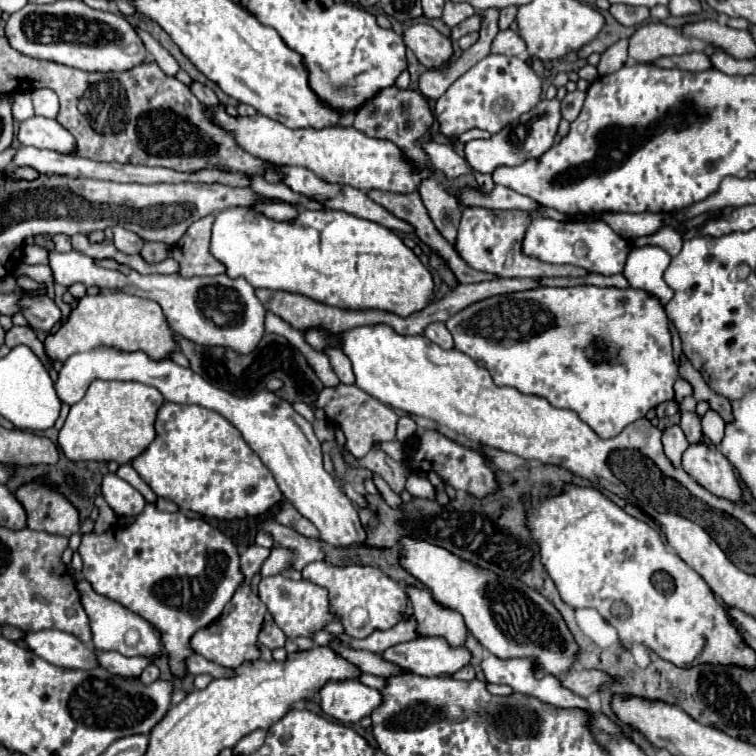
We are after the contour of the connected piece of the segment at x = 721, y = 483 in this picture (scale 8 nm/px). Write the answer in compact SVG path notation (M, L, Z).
M707 443L689 445L683 453L681 467L713 495L729 501L741 499L741 487L735 471L717 447L711 447Z

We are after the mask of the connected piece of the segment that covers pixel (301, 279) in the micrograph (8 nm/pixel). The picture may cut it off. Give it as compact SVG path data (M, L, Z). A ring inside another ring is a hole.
M229 207L215 215L211 255L225 265L229 277L243 277L251 287L289 291L341 309L381 309L401 317L423 309L433 293L433 277L417 255L387 227L345 211L301 209L293 221L275 221L247 207Z

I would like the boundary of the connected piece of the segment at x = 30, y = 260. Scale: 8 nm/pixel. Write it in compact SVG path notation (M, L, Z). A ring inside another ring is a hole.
M27 245L23 249L23 263L27 265L39 265L39 263L47 263L47 251L39 245Z

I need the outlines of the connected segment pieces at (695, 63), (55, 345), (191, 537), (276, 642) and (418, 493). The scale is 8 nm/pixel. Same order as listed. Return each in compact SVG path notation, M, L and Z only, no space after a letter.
M685 53L685 55L677 55L677 57L671 57L675 67L677 69L683 69L683 71L707 71L713 67L713 63L709 61L709 55L705 53Z
M127 293L83 297L79 305L71 311L65 325L61 325L55 335L47 335L45 339L47 355L59 361L65 361L73 353L89 351L101 345L125 351L145 351L153 359L167 359L167 355L177 349L177 343L173 341L173 331L169 329L161 307L151 299L133 297Z
M147 503L131 525L115 525L103 533L87 533L81 541L85 541L83 577L91 583L91 589L107 599L121 603L129 611L149 621L161 633L163 645L169 651L171 673L175 677L183 675L187 671L183 661L193 653L189 649L191 635L197 629L213 623L221 615L223 607L231 601L241 581L245 579L239 567L239 553L233 541L203 519L189 519L179 511L159 511L153 503Z
M265 621L261 631L259 631L259 643L267 645L269 649L283 647L285 645L285 633L273 621Z
M411 475L405 483L405 489L413 495L413 497L423 497L423 499L435 499L435 491L433 491L433 485L423 479L423 477L417 477L417 475Z

